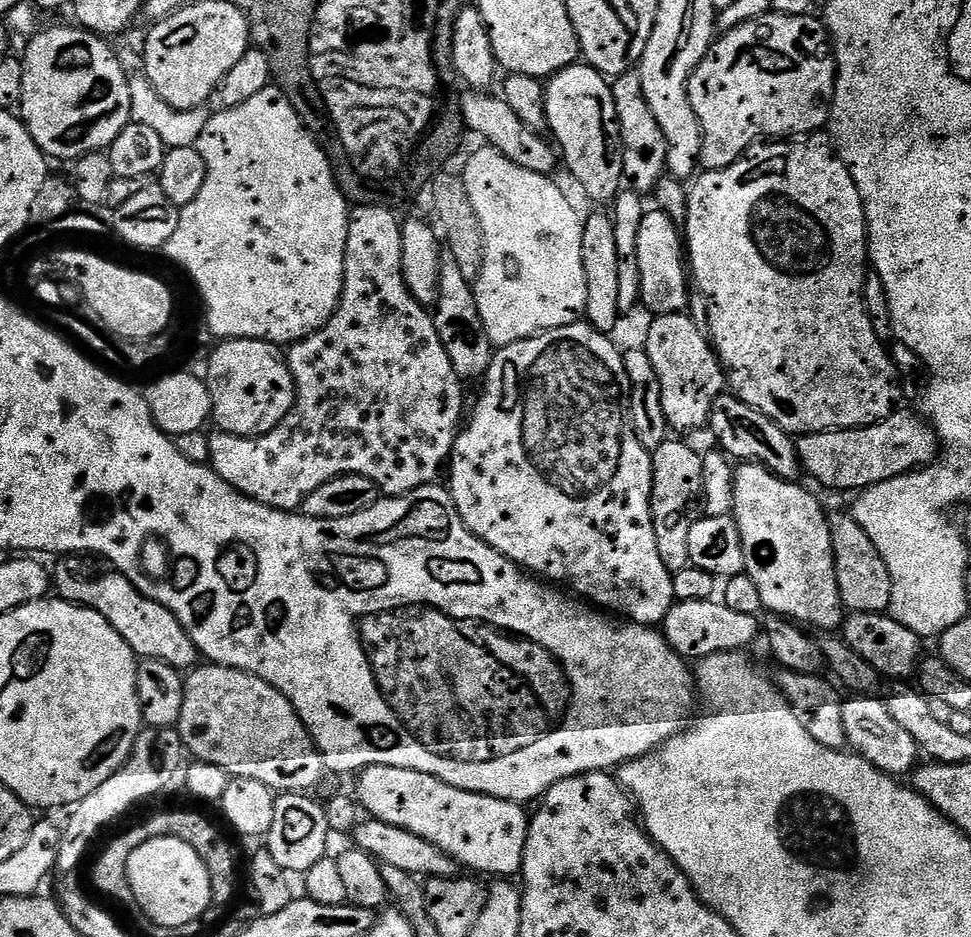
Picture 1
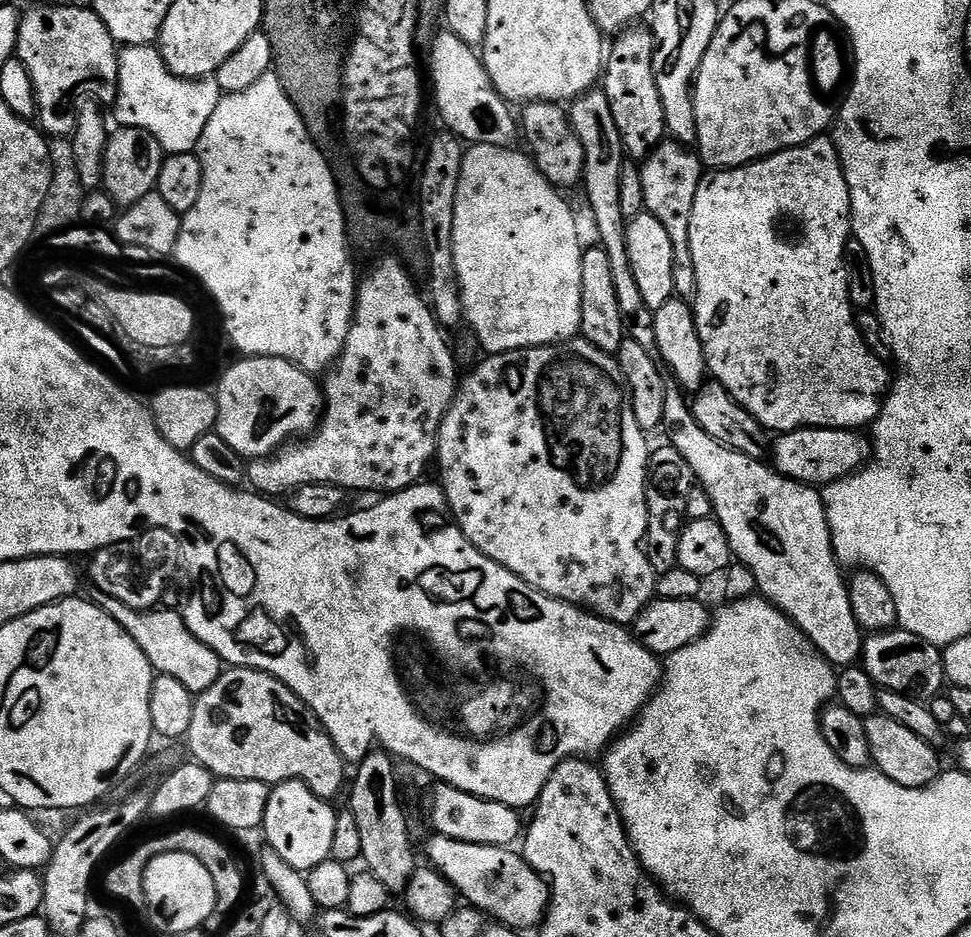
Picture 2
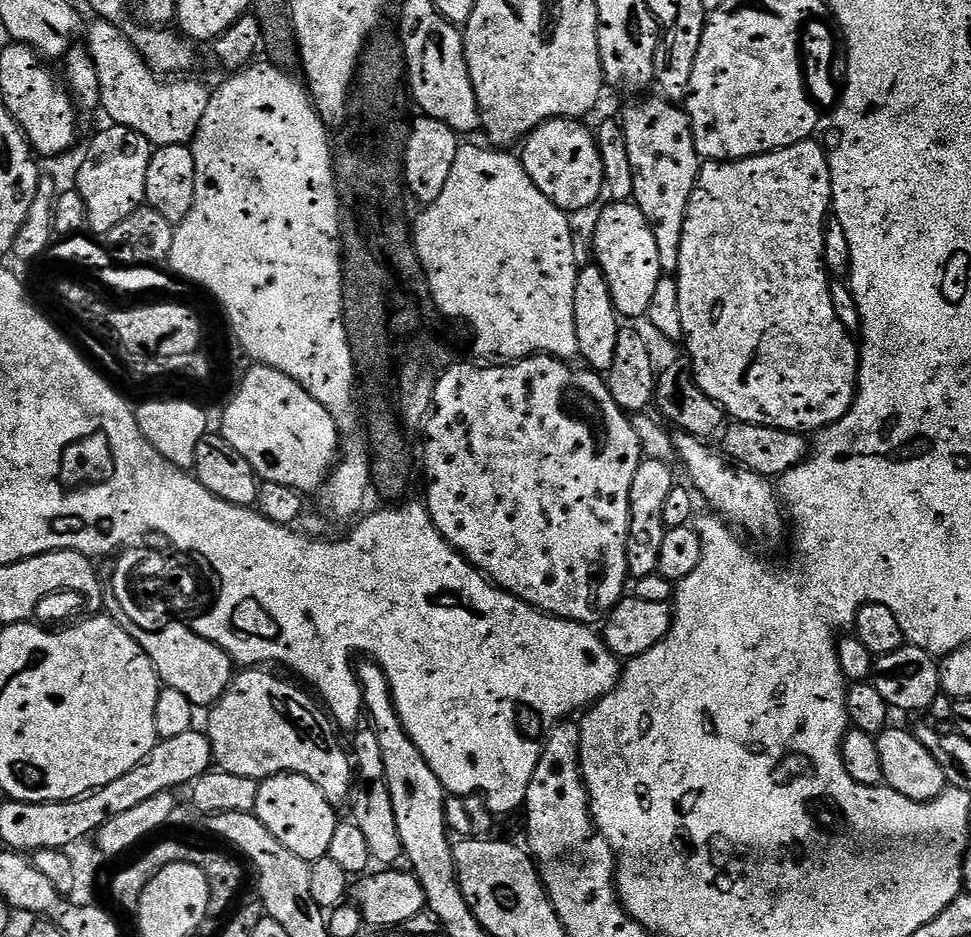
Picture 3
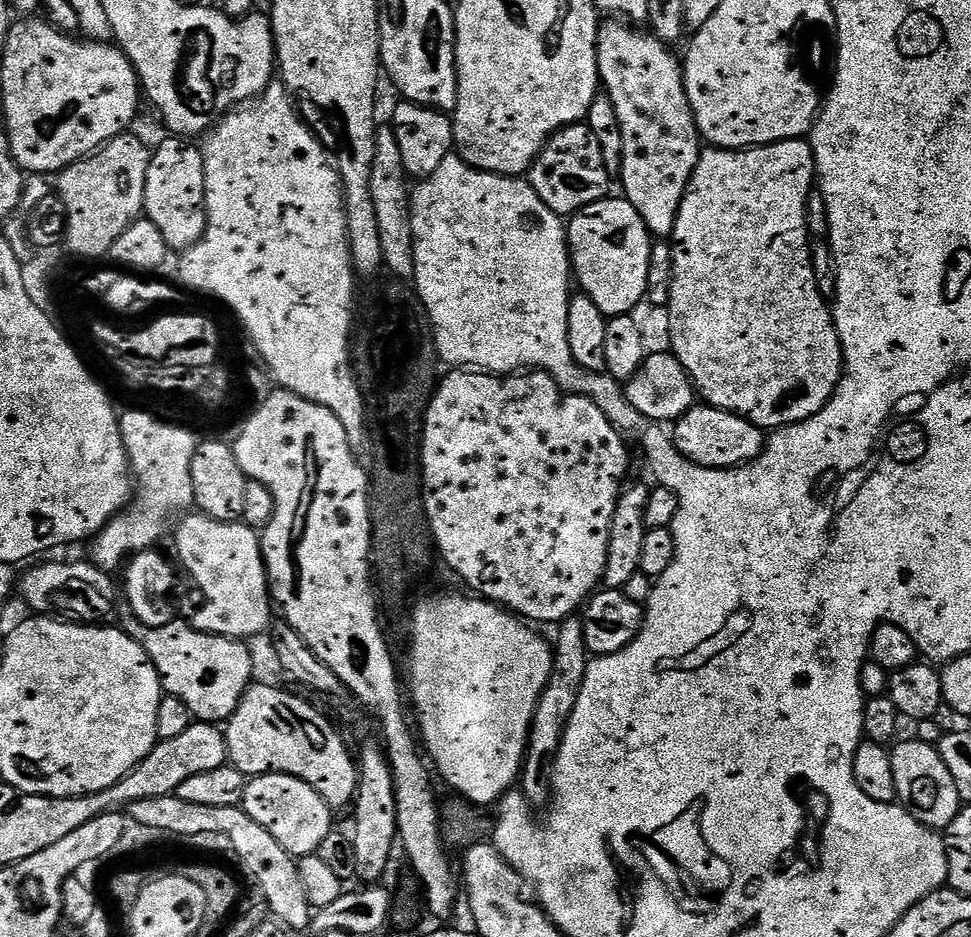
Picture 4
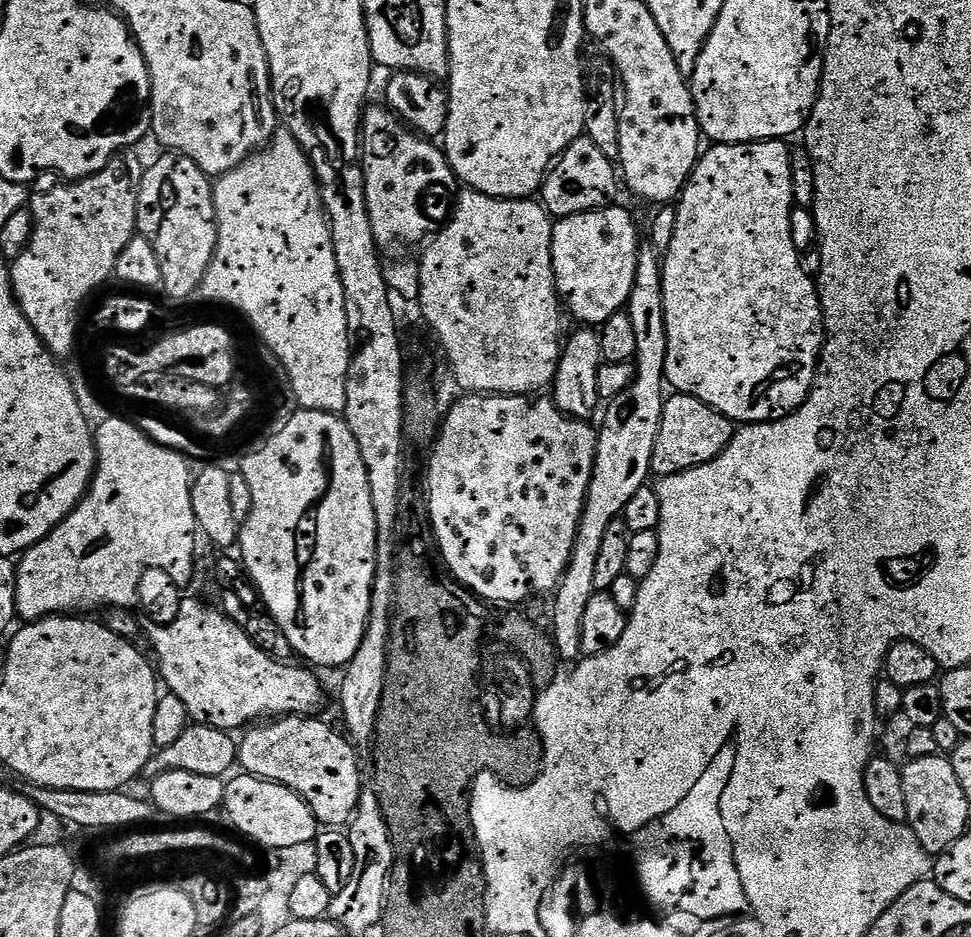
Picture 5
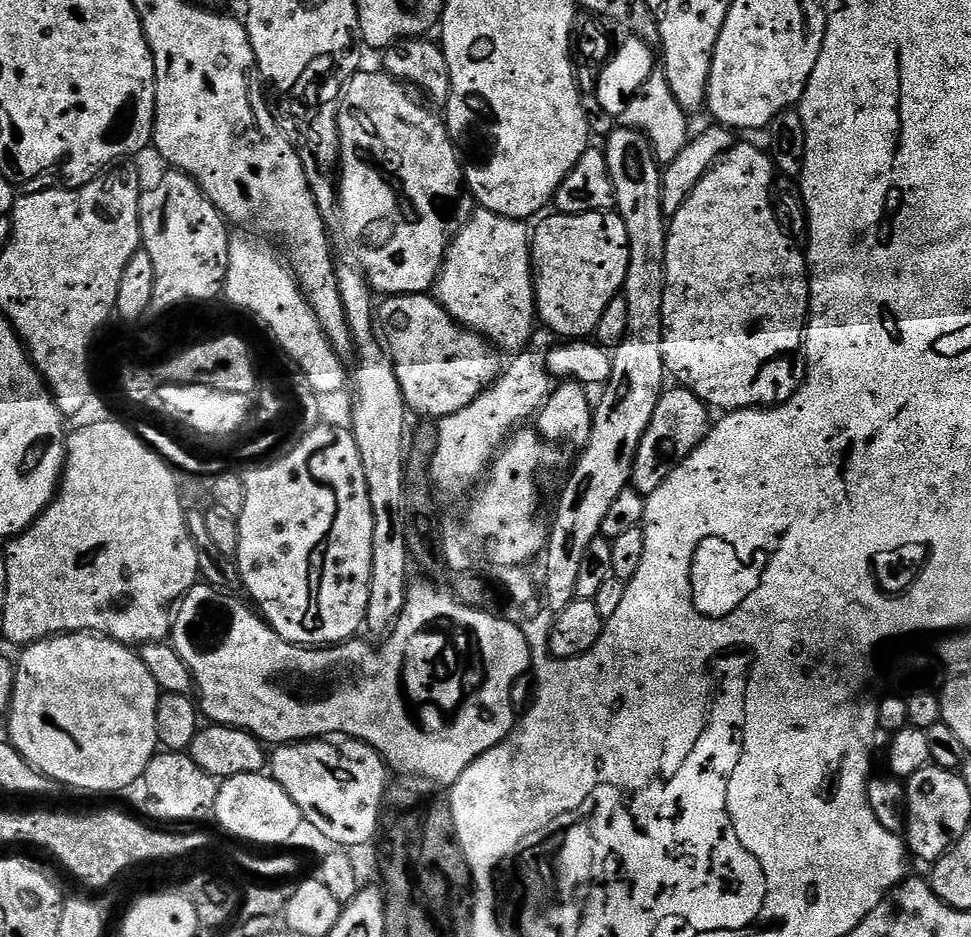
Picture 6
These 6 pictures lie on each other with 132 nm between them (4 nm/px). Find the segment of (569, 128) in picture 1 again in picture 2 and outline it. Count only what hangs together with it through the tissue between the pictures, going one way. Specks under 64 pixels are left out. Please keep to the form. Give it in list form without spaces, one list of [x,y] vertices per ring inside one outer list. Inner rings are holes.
[[[602,92],[577,97],[568,110],[569,123],[583,146],[584,178],[586,196],[600,234],[599,243],[607,254],[611,266],[611,277],[614,280],[615,296],[618,298],[622,316],[630,318],[633,339],[643,348],[653,349],[656,339],[653,332],[653,311],[646,307],[641,296],[641,289],[634,281],[627,250],[627,223],[620,208],[620,188],[624,167],[624,151],[617,127],[614,126],[613,112],[609,110],[609,102]]]

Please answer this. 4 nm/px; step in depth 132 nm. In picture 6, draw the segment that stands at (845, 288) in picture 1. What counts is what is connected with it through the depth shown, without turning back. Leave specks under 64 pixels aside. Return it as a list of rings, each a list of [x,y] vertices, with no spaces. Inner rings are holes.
[[[733,143],[729,152],[721,154],[719,162],[709,168],[694,190],[682,202],[682,210],[670,218],[666,228],[666,258],[664,259],[664,297],[662,298],[662,358],[664,371],[677,385],[689,388],[709,409],[724,408],[725,413],[739,408],[770,408],[785,404],[804,380],[804,326],[808,323],[808,262],[803,251],[795,248],[793,237],[780,229],[774,207],[774,169],[772,159],[763,147]]]

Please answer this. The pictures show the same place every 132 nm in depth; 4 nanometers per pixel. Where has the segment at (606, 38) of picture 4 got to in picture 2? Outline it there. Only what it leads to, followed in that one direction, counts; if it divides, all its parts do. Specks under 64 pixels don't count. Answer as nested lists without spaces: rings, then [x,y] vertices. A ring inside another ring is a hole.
[[[661,142],[648,153],[639,165],[647,215],[658,218],[666,226],[672,243],[672,286],[675,295],[685,302],[695,301],[696,279],[694,278],[694,258],[690,258],[690,214],[694,206],[694,194],[702,179],[702,161],[695,151],[687,152],[676,144]]]

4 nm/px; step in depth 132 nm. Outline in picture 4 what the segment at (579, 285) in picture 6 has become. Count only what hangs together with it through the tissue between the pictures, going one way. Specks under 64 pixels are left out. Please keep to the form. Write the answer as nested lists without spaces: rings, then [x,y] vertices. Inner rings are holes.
[[[605,198],[594,202],[590,210],[573,215],[567,221],[568,251],[572,257],[572,271],[575,283],[580,283],[579,291],[590,297],[594,304],[602,310],[606,317],[627,316],[635,313],[636,307],[645,303],[648,294],[648,275],[652,261],[652,246],[654,237],[648,231],[646,222],[634,210],[627,198],[612,200]]]

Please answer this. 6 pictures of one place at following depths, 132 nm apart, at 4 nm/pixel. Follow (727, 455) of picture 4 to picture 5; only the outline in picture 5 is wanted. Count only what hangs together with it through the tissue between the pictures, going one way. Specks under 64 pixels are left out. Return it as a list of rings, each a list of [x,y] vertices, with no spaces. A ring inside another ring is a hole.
[[[669,395],[664,402],[658,442],[654,446],[653,473],[660,478],[673,476],[718,458],[718,454],[722,454],[722,450],[726,450],[732,441],[733,431],[733,421],[725,418],[718,410],[706,406],[706,402],[693,396]]]

